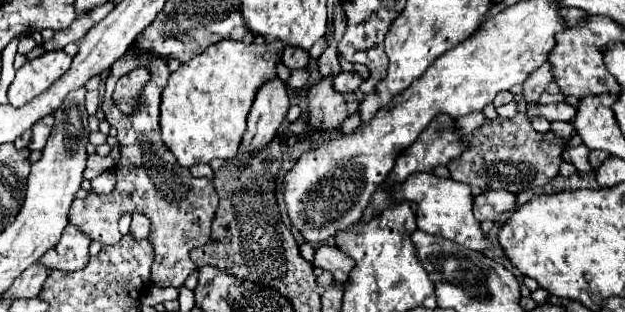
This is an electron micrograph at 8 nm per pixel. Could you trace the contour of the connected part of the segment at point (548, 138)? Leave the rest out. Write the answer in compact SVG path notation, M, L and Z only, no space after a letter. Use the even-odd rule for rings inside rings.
M521 99L517 103L517 115L511 119L493 119L485 121L469 137L465 137L467 149L453 161L447 163L451 179L467 183L473 195L479 195L489 189L505 189L509 193L521 193L525 189L547 185L561 165L561 153L569 139L553 135L551 131L539 133L531 127L527 117L527 103Z

